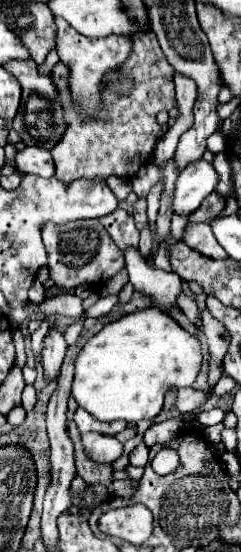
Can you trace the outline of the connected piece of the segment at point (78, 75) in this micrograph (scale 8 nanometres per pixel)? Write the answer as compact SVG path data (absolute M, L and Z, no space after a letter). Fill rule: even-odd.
M55 18L57 24L57 54L63 64L71 70L71 94L75 96L75 102L81 106L83 112L93 114L95 106L101 102L99 96L99 84L103 76L125 62L125 58L131 52L131 38L129 36L107 36L107 38L87 38L75 32L75 28L69 28L65 20Z

